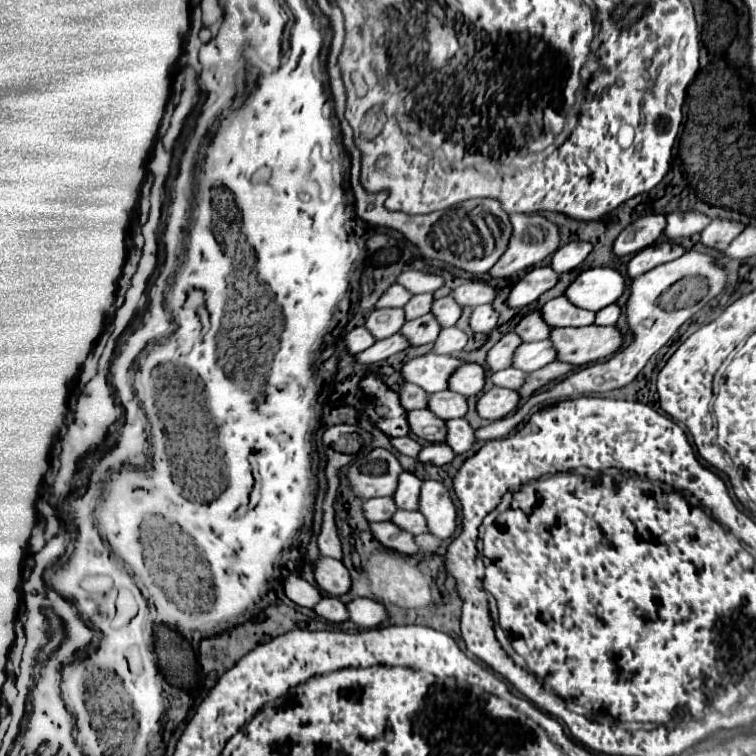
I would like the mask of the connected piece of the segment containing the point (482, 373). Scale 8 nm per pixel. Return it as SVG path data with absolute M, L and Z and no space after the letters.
M468 363L460 367L450 377L450 391L456 391L460 395L480 395L486 387L486 369L476 363Z

